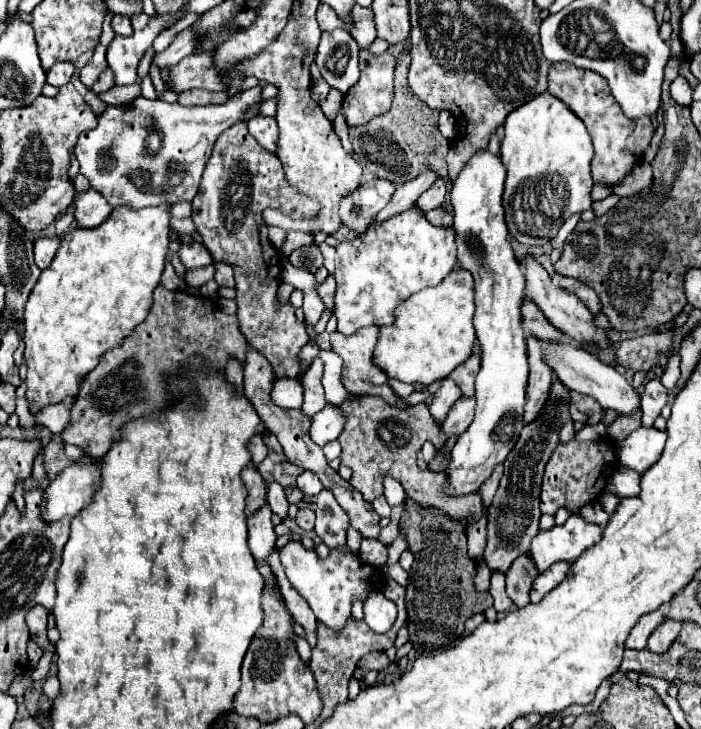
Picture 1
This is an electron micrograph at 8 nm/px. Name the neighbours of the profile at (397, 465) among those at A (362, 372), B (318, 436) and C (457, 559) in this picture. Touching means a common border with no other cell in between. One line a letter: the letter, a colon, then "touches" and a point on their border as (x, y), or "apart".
A: touches (381, 398)
B: touches (344, 421)
C: touches (439, 510)

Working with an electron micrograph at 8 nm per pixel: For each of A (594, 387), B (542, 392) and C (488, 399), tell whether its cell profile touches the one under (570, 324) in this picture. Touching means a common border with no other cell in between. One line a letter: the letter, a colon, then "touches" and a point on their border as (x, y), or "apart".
A: touches (572, 340)
B: apart
C: touches (524, 277)

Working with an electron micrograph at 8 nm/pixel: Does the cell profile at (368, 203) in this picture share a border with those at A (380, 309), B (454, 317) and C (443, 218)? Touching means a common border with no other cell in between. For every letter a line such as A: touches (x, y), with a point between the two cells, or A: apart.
A: touches (366, 230)
B: apart
C: apart

